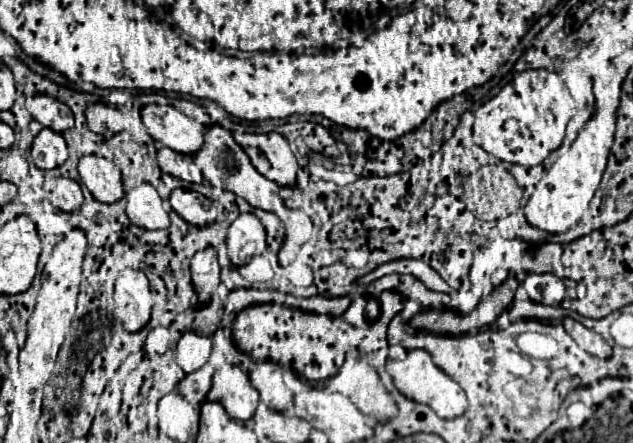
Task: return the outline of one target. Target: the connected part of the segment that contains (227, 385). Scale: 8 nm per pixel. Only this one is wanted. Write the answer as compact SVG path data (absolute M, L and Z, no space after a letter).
M224 366L212 378L208 400L220 402L232 420L248 420L256 412L258 392L250 380L242 380L240 366Z

